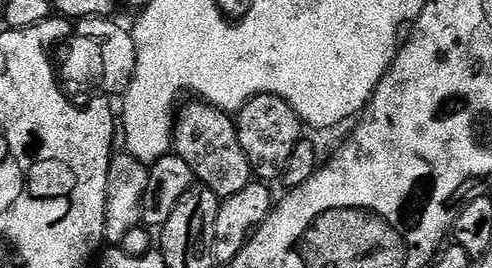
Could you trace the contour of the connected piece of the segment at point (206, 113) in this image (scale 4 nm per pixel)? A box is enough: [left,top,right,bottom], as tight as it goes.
[173,98,252,198]

